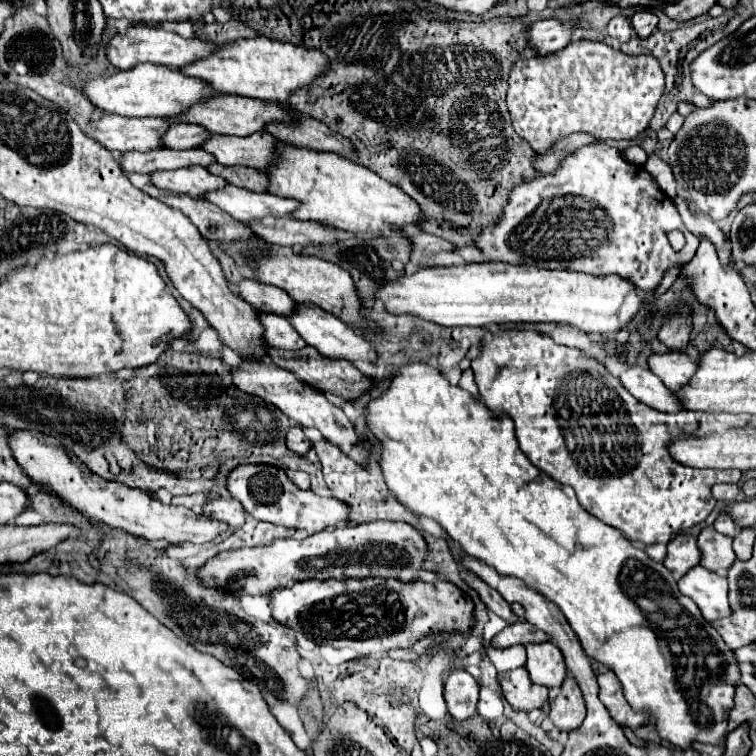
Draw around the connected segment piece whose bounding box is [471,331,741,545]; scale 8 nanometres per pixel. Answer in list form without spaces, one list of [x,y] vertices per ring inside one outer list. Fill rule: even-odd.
[[[497,331],[491,341],[483,341],[483,351],[481,351],[481,355],[477,359],[471,361],[471,369],[475,373],[475,381],[477,381],[481,399],[487,405],[487,409],[491,409],[493,413],[507,413],[513,419],[515,433],[517,433],[517,439],[519,439],[519,447],[531,459],[531,463],[535,463],[535,467],[545,471],[551,479],[555,479],[555,481],[559,481],[563,485],[571,485],[575,489],[575,493],[577,493],[579,503],[591,515],[595,515],[603,523],[619,529],[631,541],[641,541],[643,545],[655,545],[655,543],[667,545],[677,533],[699,525],[701,521],[705,521],[711,515],[711,511],[717,505],[717,499],[711,495],[711,487],[715,483],[737,483],[741,479],[741,471],[737,471],[737,469],[693,469],[693,467],[681,465],[667,451],[667,443],[671,441],[671,437],[679,437],[679,435],[694,432],[698,428],[699,416],[706,412],[687,411],[669,415],[660,411],[653,411],[647,405],[643,405],[641,401],[637,401],[621,385],[621,381],[607,371],[607,367],[603,363],[599,363],[593,357],[583,355],[583,351],[579,351],[579,349],[557,345],[549,335],[541,335],[541,333],[535,333],[535,331]]]

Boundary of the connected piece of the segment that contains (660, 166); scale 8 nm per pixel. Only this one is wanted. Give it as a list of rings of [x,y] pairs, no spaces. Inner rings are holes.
[[[655,154],[649,155],[647,163],[645,163],[647,171],[657,179],[661,191],[665,191],[665,195],[669,195],[671,199],[677,197],[677,185],[675,185],[675,177],[673,177],[673,171],[667,163],[663,163],[659,157]]]

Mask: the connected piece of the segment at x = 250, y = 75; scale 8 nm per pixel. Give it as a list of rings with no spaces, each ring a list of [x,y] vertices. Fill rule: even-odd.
[[[255,37],[255,39],[239,39],[235,43],[229,43],[225,45],[225,51],[217,51],[213,59],[203,59],[201,63],[193,63],[193,67],[185,67],[185,69],[181,67],[181,71],[185,71],[185,75],[193,75],[213,83],[213,91],[219,93],[287,103],[297,89],[311,85],[329,67],[331,67],[331,59],[317,47]]]

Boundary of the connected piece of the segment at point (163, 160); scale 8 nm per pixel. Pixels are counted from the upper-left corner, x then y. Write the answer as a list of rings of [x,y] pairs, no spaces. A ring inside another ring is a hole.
[[[161,149],[161,151],[149,151],[149,153],[125,153],[121,157],[121,167],[123,171],[135,171],[141,175],[153,173],[153,171],[163,171],[163,169],[183,169],[183,167],[209,167],[217,159],[207,153],[205,149],[185,149],[185,151],[175,151],[175,149]]]

